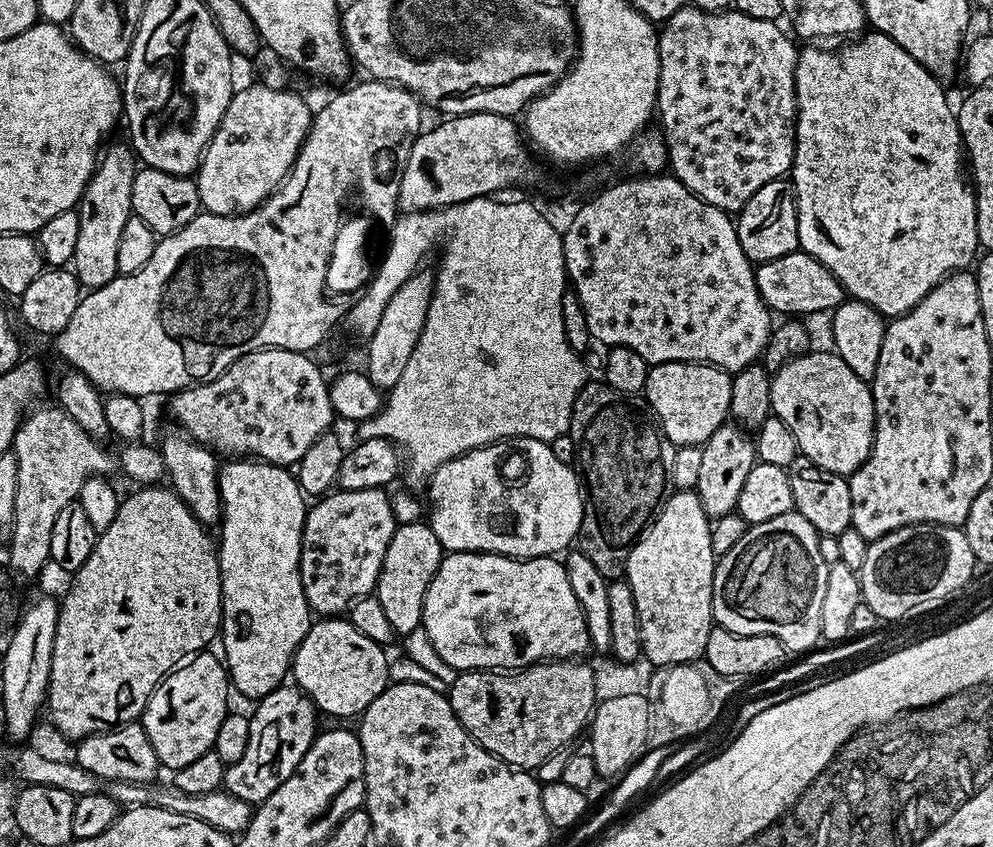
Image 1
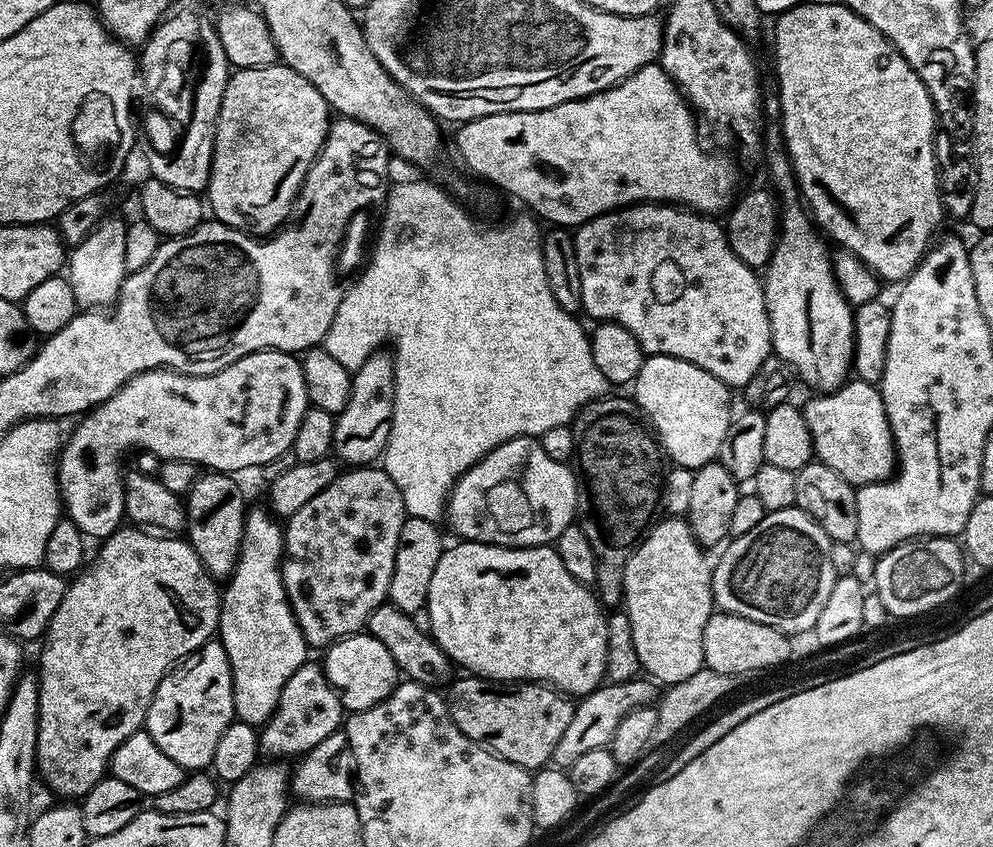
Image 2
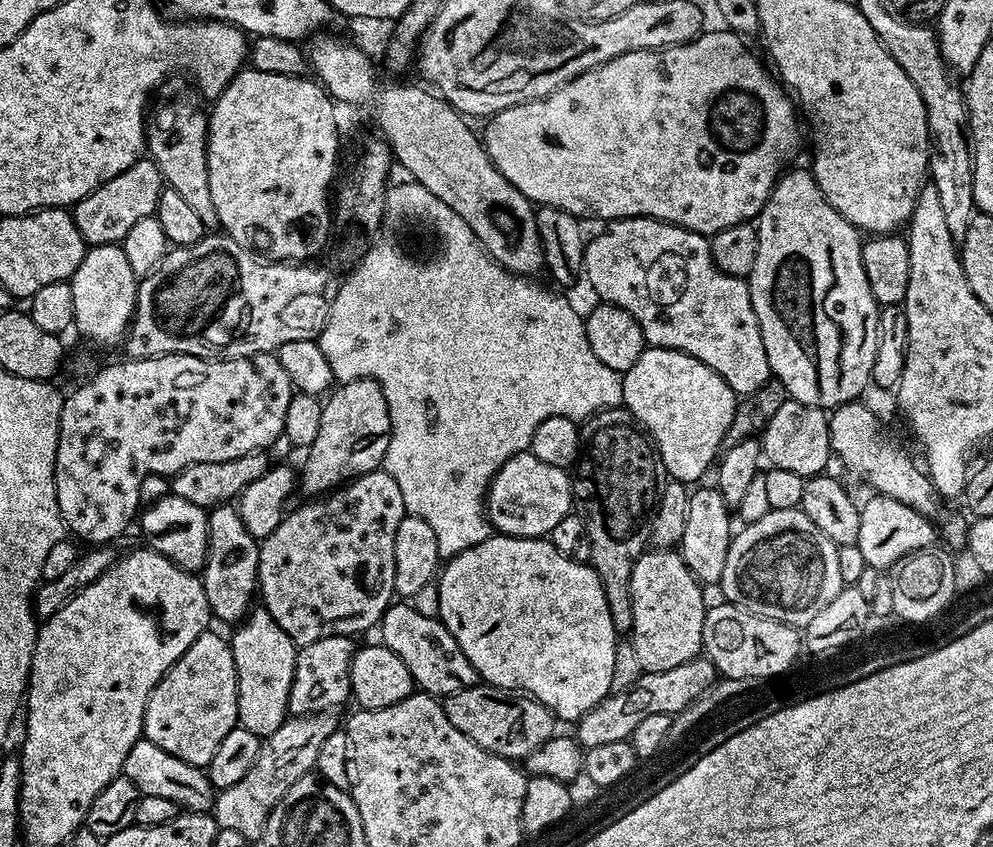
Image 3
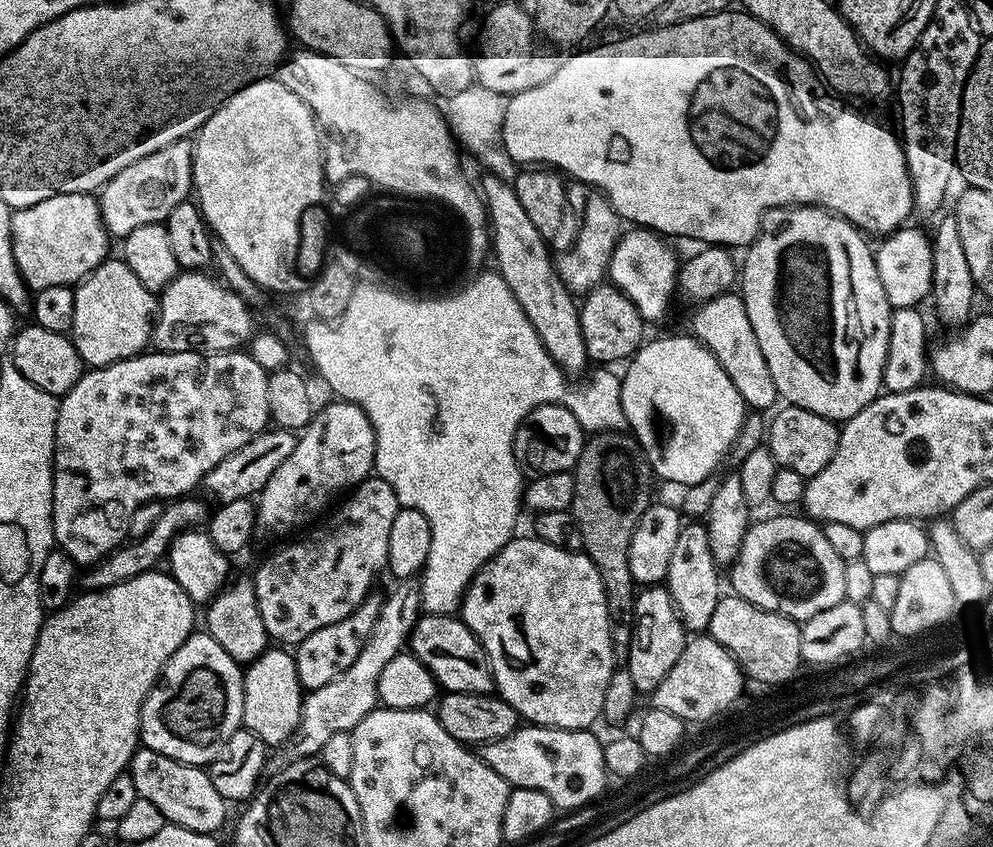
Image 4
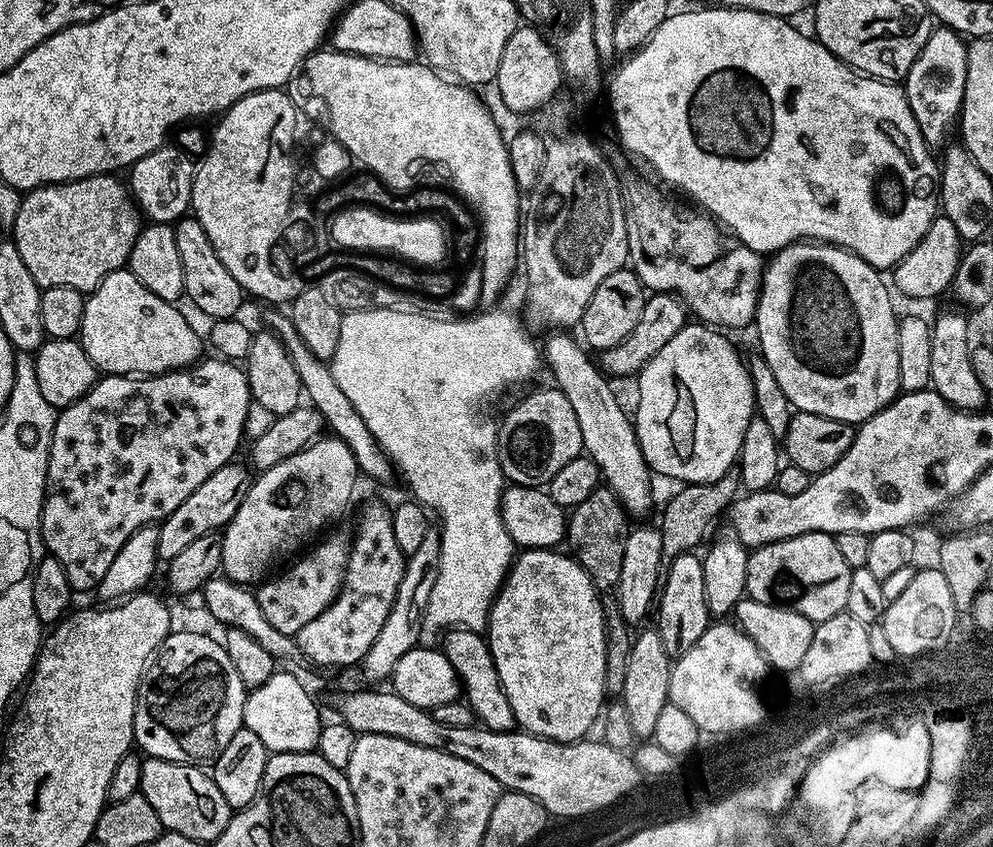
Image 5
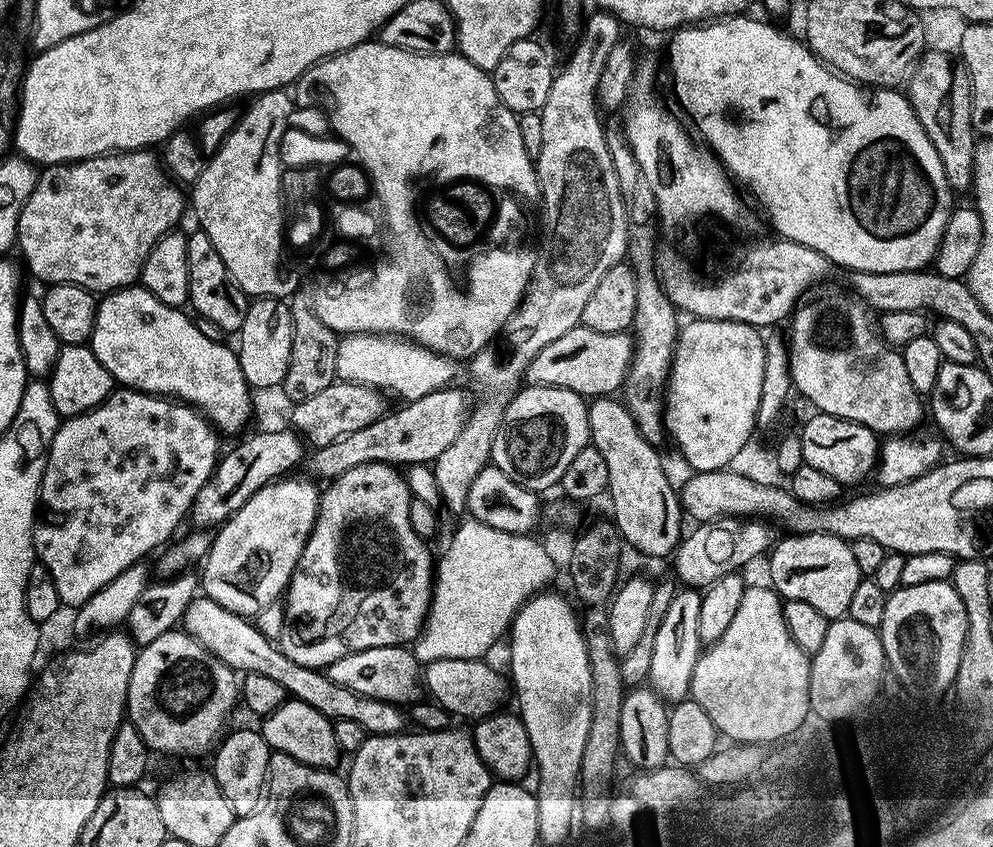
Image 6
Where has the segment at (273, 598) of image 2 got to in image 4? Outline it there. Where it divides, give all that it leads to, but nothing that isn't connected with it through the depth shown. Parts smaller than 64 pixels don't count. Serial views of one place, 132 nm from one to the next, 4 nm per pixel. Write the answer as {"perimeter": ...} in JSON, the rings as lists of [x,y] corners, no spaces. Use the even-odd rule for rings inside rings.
{"perimeter":[[[280,646],[269,647],[267,652],[260,655],[253,664],[243,669],[244,673],[244,723],[258,738],[262,738],[265,745],[279,746],[294,734],[294,730],[300,721],[300,711],[304,705],[305,693],[300,686],[298,670],[296,669],[296,658],[291,651]]]}

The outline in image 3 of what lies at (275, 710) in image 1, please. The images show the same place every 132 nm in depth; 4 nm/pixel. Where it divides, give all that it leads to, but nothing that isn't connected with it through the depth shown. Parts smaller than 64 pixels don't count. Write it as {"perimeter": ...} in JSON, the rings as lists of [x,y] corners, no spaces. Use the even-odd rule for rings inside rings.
{"perimeter":[[[331,636],[318,638],[318,642],[310,642],[297,651],[294,682],[288,699],[288,710],[292,716],[332,712],[349,703],[352,695],[350,666],[357,647],[357,641],[351,636]]]}

